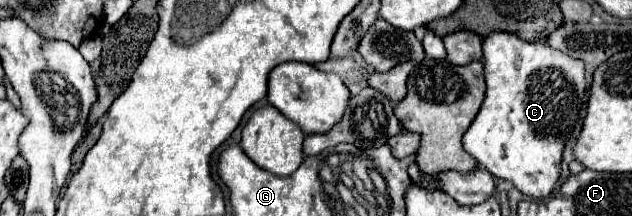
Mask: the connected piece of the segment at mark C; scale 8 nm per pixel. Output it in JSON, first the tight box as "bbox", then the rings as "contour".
{"bbox":[463,32,587,200],"contour":[[[491,32],[483,40],[485,66],[485,102],[463,136],[463,148],[495,178],[511,182],[517,190],[533,200],[549,198],[561,176],[563,148],[577,126],[581,110],[587,102],[585,62],[567,56],[543,42],[525,42],[515,34]]]}

